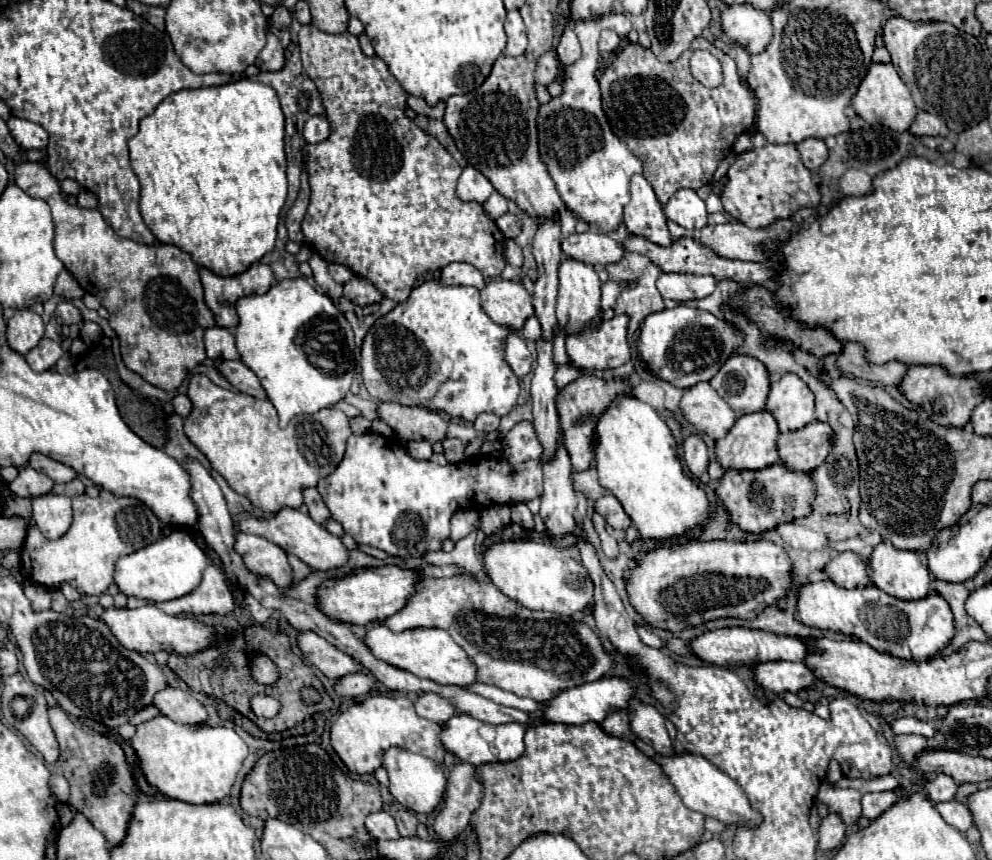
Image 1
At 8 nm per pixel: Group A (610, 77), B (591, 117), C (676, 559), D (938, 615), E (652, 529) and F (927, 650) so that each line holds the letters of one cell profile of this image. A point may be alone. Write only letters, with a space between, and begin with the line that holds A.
A
B
C
D F
E

